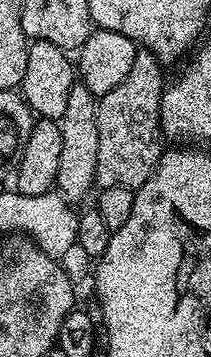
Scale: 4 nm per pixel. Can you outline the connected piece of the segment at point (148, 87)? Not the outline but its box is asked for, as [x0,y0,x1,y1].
[95,48,165,191]

